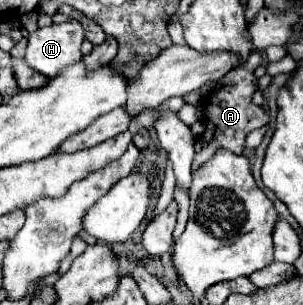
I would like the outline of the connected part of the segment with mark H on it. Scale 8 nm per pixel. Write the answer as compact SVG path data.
M79 21L37 29L29 35L25 63L49 79L57 77L67 65L81 61L83 55L79 47L83 37L85 35Z

